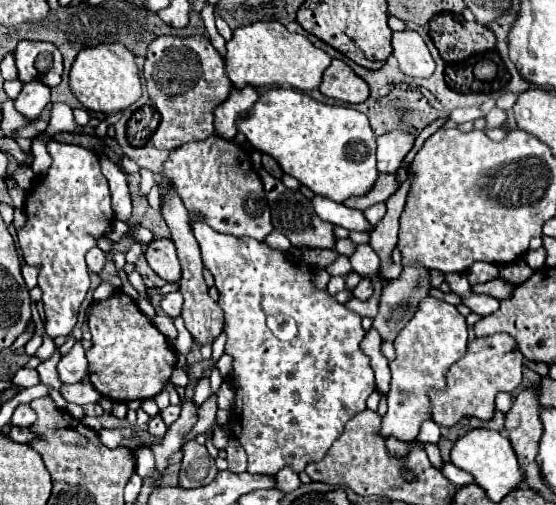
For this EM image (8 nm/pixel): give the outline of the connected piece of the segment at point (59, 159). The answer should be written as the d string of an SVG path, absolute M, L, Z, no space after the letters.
M55 140L47 144L47 150L53 158L53 164L49 172L41 176L29 190L23 208L27 214L27 224L23 230L19 230L17 238L25 264L35 266L39 270L39 286L43 290L43 304L45 304L45 332L51 340L55 340L57 336L69 336L77 324L79 306L89 290L89 272L85 264L85 254L95 246L97 238L105 234L105 228L113 220L113 208L111 208L107 178L101 174L99 158L95 156L93 150L75 144L61 144Z

